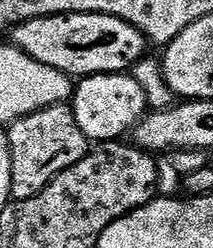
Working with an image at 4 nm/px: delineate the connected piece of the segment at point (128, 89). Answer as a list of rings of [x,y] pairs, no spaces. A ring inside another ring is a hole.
[[[126,73],[95,74],[80,79],[72,93],[71,107],[81,132],[88,141],[97,144],[122,139],[123,134],[130,133],[149,108],[143,88],[132,75]]]

